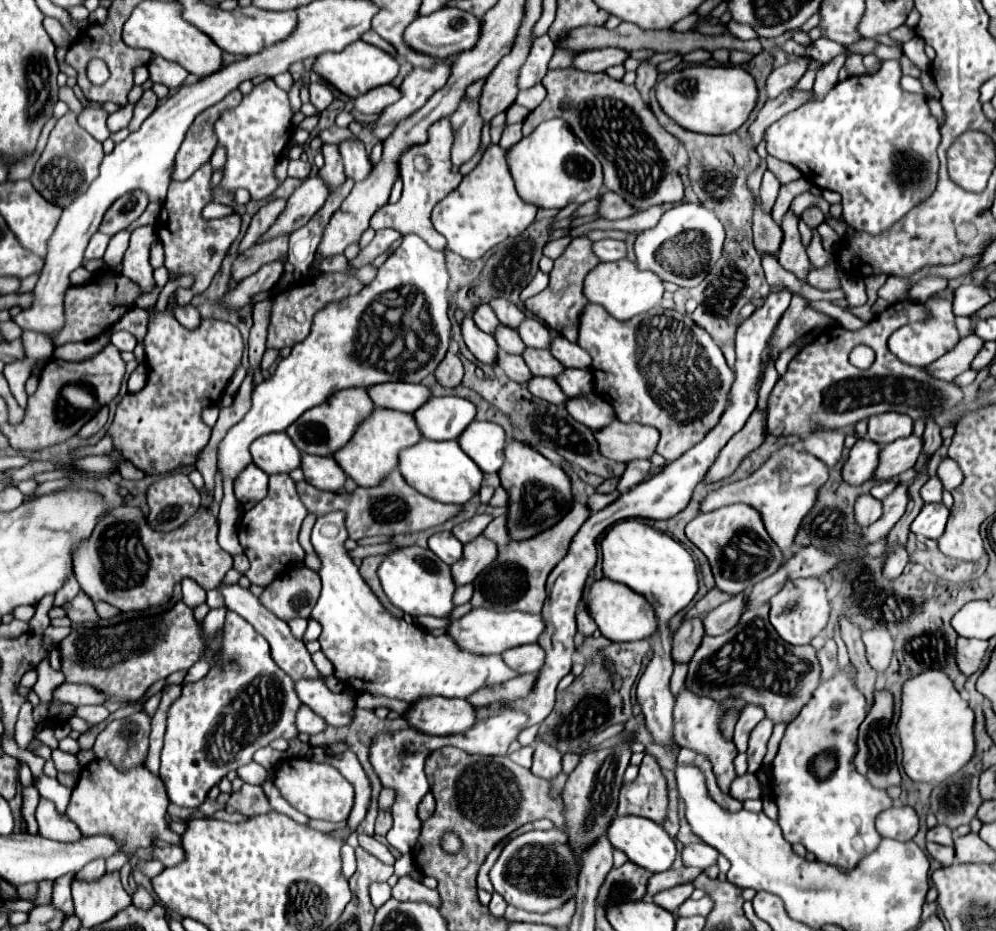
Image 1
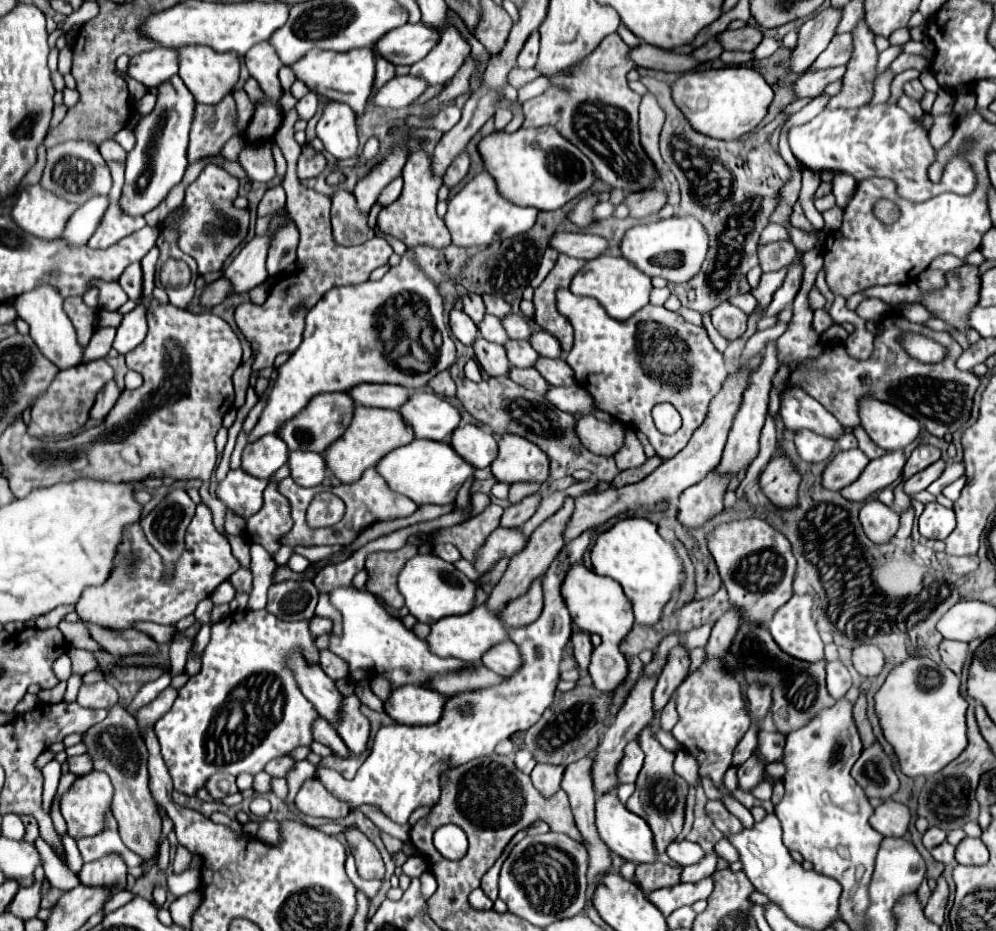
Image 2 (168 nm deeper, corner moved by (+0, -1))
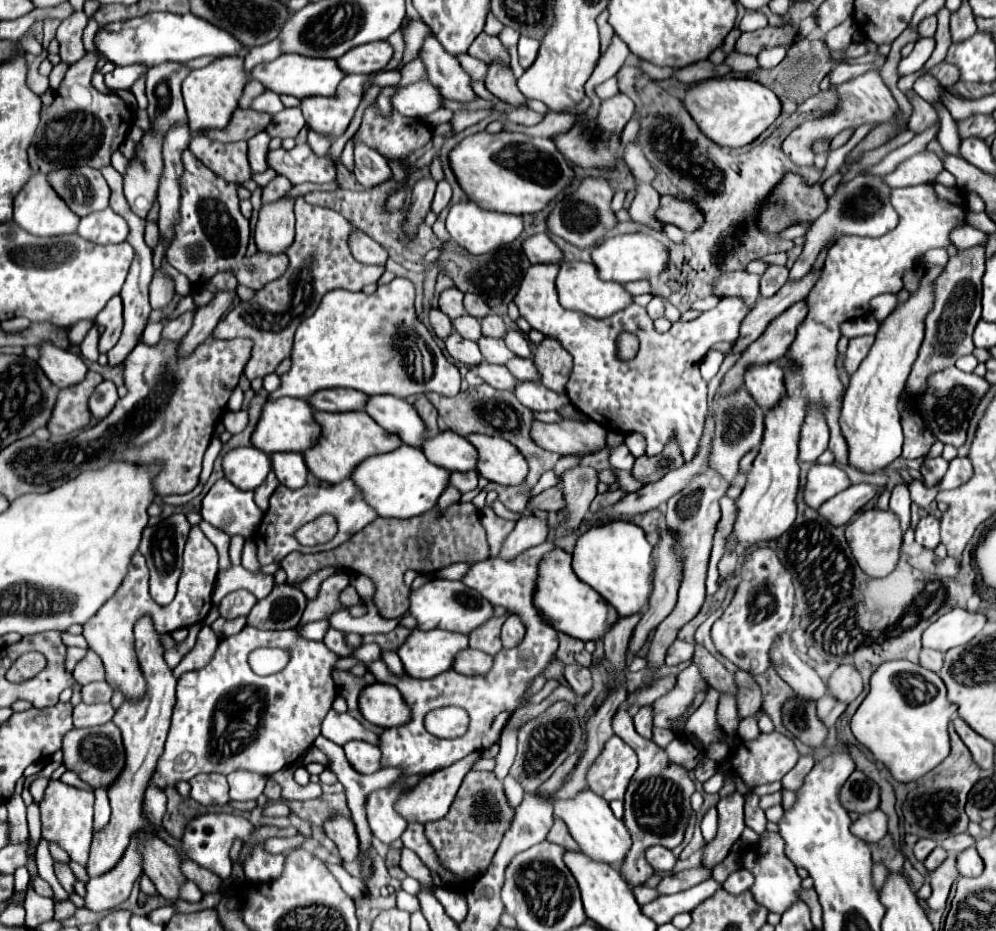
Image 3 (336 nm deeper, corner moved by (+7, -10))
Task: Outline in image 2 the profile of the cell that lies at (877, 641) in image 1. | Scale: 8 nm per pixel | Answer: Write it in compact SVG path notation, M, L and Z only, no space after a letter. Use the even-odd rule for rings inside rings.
M873 645L855 647L851 661L861 677L875 677L883 669L883 653Z

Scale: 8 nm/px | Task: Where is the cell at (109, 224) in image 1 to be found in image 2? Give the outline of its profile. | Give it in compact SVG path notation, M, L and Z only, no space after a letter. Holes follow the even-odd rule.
M173 75L165 85L157 87L157 103L151 113L139 115L133 133L135 133L135 147L127 153L127 169L125 169L125 187L121 195L121 207L129 215L145 215L155 209L167 193L183 179L187 169L185 149L189 143L189 129L193 123L195 111L195 97L191 91L181 83L179 75Z

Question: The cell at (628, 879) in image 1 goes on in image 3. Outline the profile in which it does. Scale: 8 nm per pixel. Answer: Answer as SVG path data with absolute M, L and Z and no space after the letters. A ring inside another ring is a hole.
M704 868L682 870L682 872L674 872L670 876L664 876L662 882L656 886L656 890L658 890L658 894L676 894L676 892L692 888L694 884L700 884L706 878L710 878L710 872Z

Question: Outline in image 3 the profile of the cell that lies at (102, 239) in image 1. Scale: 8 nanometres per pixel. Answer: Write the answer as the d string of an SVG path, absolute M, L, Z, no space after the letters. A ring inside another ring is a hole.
M112 208L92 212L80 220L78 234L94 244L120 244L128 238L130 228L122 216L118 216Z

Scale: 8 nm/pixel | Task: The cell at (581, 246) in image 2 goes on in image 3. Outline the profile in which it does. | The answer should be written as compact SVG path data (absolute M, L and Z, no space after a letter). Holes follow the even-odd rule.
M534 234L524 242L524 252L532 264L562 264L564 252L548 238L548 234Z

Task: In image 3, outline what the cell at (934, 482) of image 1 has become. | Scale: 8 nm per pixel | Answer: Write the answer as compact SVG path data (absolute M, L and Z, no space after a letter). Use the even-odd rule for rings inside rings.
M954 458L950 462L950 468L946 472L946 476L942 478L938 490L954 490L962 484L966 484L972 476L972 464L968 458Z

